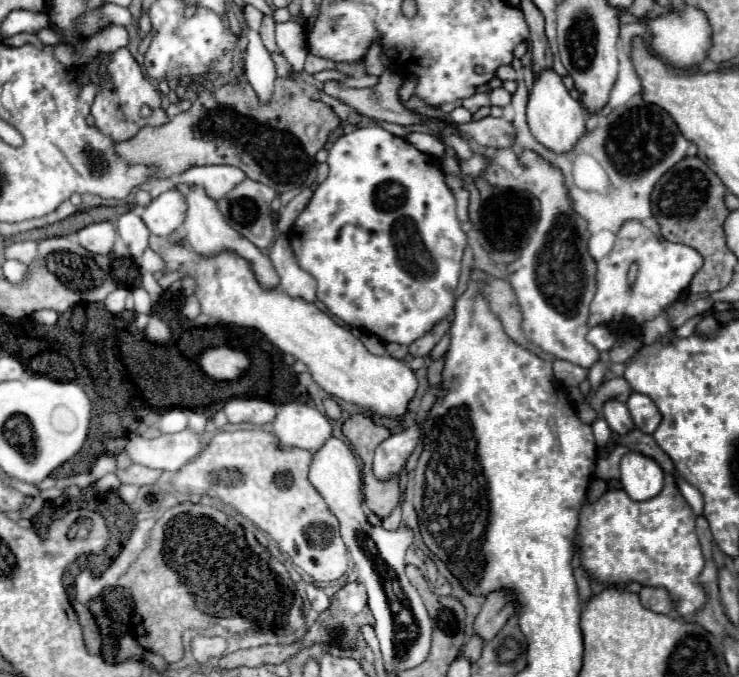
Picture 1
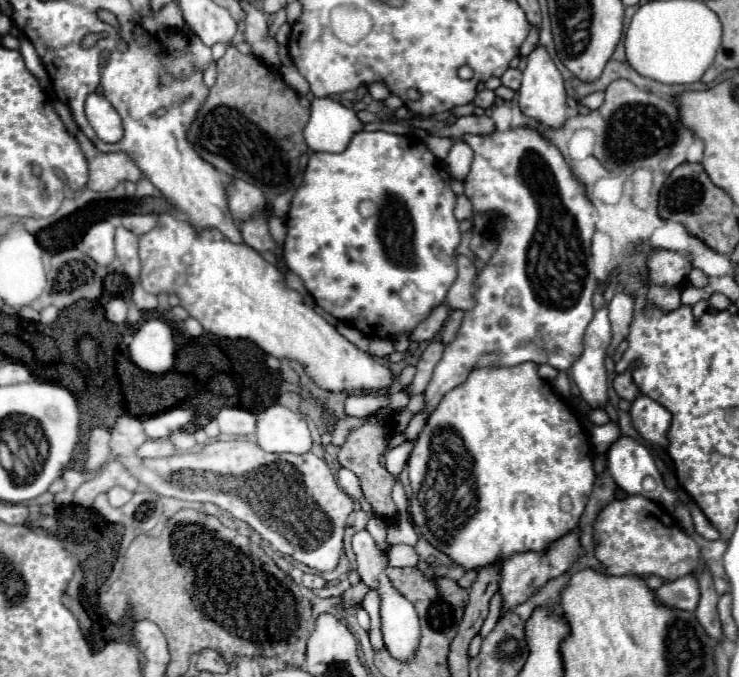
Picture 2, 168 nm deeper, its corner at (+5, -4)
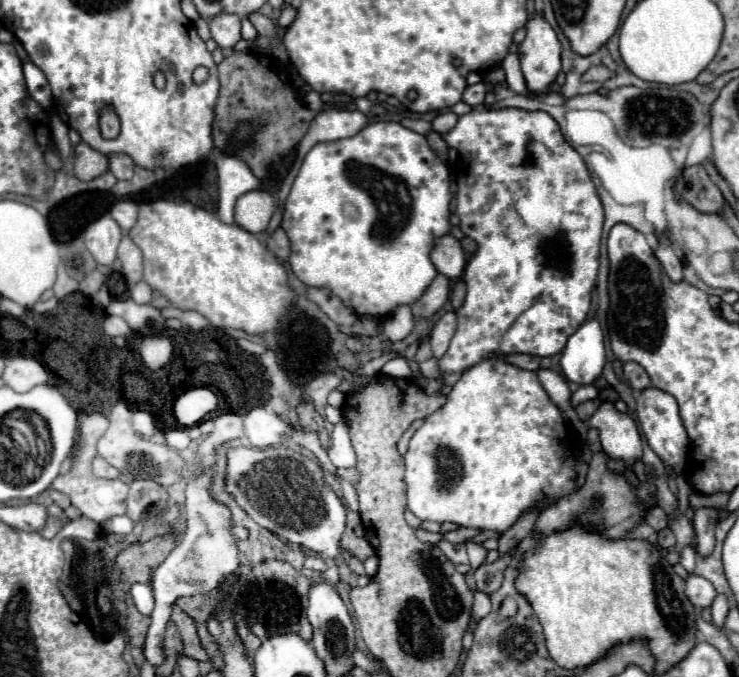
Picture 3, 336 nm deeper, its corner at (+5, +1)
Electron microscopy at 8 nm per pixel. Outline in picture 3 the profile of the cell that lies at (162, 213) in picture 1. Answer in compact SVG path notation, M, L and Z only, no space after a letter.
M115 201L109 207L109 215L121 225L123 231L129 231L137 221L137 205L133 201Z

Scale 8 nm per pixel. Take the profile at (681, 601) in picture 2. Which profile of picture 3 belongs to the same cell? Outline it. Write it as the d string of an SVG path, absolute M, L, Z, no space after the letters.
M689 575L685 583L687 583L685 593L687 593L689 601L691 601L695 607L699 607L699 609L711 607L717 591L713 589L713 585L711 585L707 579L703 579L703 577L699 577L699 575Z

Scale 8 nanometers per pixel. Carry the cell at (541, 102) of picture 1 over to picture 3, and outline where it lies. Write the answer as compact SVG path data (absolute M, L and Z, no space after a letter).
M533 13L525 25L525 41L519 45L521 69L529 91L551 93L549 83L561 71L561 43L541 13Z

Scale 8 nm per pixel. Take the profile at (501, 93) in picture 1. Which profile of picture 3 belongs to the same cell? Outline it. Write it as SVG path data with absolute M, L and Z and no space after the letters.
M483 83L469 85L469 87L463 91L463 101L465 101L467 105L471 105L471 107L481 105L481 103L483 103L483 99L485 99L485 93L487 93L487 89L485 89L485 85L483 85Z

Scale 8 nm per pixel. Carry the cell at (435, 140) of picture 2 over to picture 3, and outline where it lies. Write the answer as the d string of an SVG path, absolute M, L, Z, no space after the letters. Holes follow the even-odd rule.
M473 109L467 115L461 115L455 129L451 133L443 135L449 147L455 147L459 151L459 173L457 173L457 207L455 213L459 215L459 227L461 231L475 239L477 243L477 251L471 257L471 261L465 267L463 279L467 283L467 297L463 301L463 305L457 309L457 331L451 339L451 345L447 349L447 353L441 357L439 365L443 373L451 373L451 371L465 371L473 365L477 365L483 359L493 357L495 353L529 353L529 355L537 355L537 357L549 357L555 353L561 353L561 349L565 347L565 341L577 331L577 327L585 321L589 309L591 309L591 291L595 287L595 279L597 279L597 269L599 269L599 243L601 243L601 227L603 227L603 207L597 195L597 189L591 181L591 175L587 171L587 165L583 161L583 157L565 141L565 137L559 131L557 121L553 121L553 117L549 117L549 113L545 111L525 111L525 109ZM519 181L527 181L529 187L529 195L523 197L517 205L513 205L511 201L511 193L519 189Z

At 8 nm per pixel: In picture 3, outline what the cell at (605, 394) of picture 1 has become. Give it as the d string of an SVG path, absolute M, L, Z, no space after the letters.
M635 361L623 365L623 375L625 375L625 379L631 383L631 387L637 389L637 391L647 389L647 387L651 385L651 379L649 379L647 371L645 371L639 363L635 363Z

